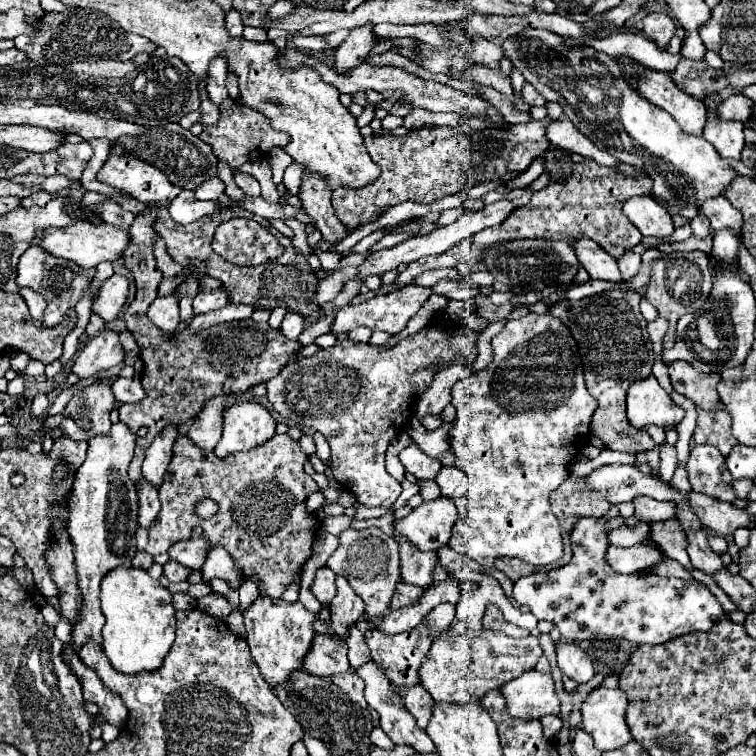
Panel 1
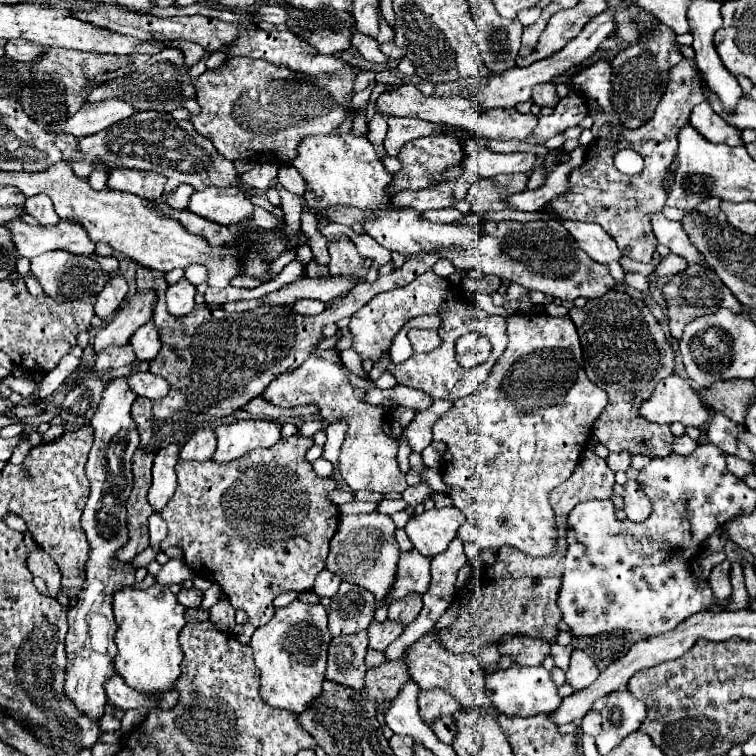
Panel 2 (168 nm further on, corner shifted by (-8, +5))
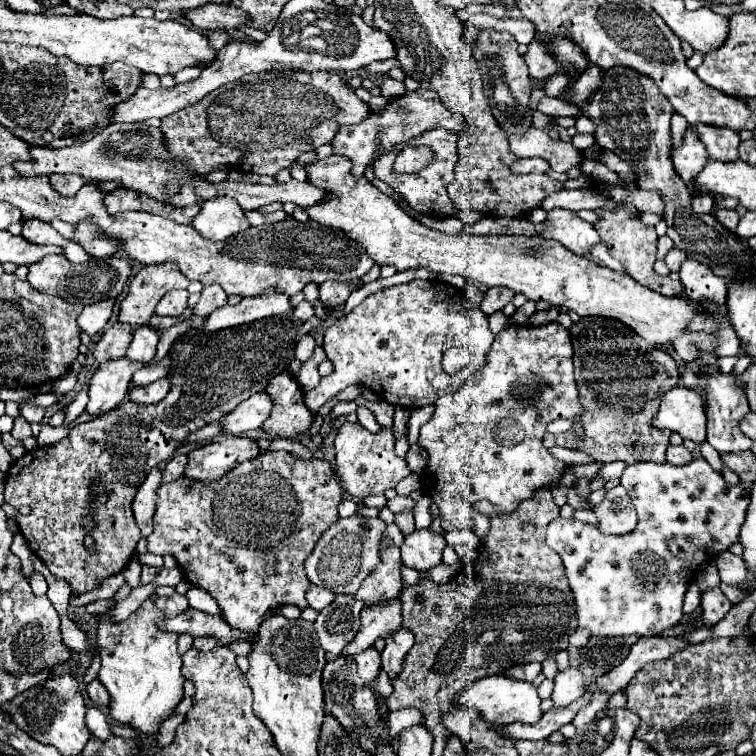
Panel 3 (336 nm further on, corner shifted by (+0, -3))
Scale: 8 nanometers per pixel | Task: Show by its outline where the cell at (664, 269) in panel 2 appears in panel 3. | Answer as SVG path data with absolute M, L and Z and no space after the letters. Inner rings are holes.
M671 248L671 250L669 250L669 254L667 254L667 264L669 264L671 272L677 272L677 270L681 268L683 260L689 260L683 250L679 250L679 248Z

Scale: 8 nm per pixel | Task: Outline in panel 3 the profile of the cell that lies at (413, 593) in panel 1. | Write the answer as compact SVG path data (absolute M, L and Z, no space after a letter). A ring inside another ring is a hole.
M399 628L393 636L387 636L385 642L385 650L381 652L381 670L387 672L389 680L393 680L403 670L403 660L413 646L413 638L411 632Z

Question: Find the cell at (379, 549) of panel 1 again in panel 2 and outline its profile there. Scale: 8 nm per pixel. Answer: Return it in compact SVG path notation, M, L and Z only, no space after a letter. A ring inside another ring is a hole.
M371 512L341 516L337 532L331 540L327 568L335 572L341 580L367 588L375 596L377 606L381 606L387 598L387 592L391 592L391 584L395 582L395 568L399 564L399 556L401 552L395 540L395 524L387 514Z

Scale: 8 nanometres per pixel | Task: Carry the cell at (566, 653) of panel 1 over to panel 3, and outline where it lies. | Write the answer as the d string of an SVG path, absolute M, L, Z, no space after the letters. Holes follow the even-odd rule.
M567 668L555 676L551 700L555 706L567 706L585 694L585 680L579 668Z

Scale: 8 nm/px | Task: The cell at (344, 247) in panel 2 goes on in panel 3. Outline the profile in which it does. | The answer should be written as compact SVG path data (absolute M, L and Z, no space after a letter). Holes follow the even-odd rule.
M325 282L319 286L319 300L323 302L325 310L337 310L345 304L351 294L351 282Z

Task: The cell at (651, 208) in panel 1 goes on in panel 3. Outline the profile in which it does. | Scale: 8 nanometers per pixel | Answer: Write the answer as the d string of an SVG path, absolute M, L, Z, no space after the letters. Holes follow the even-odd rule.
M683 262L681 270L681 282L685 286L685 294L691 300L709 300L717 304L725 304L727 298L727 280L719 280L711 272L711 268L703 266L701 262Z

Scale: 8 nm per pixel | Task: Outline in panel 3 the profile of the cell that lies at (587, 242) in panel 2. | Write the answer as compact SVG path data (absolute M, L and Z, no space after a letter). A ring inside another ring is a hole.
M555 208L547 212L545 222L531 228L533 228L533 234L557 240L571 252L579 256L587 256L587 258L589 258L589 248L595 242L599 242L597 230L589 222L581 220L575 212L565 210L565 208Z

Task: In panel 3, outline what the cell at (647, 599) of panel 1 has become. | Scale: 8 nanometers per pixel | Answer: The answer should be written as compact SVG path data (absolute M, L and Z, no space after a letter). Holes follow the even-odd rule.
M695 458L691 464L681 468L671 464L639 462L625 468L621 482L639 514L639 522L633 532L605 535L595 525L559 516L547 526L547 546L553 548L565 564L565 574L575 596L579 628L585 628L595 636L635 634L647 638L657 636L661 630L675 626L683 618L683 596L699 564L713 560L719 552L725 552L739 540L739 530L749 506L749 492L743 484L727 484L705 458Z

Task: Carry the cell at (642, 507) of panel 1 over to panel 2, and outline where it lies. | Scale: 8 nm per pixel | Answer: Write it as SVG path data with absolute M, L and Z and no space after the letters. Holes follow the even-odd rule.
M627 480L625 484L625 514L631 522L643 522L647 516L651 516L651 500L647 500L647 494L643 488L639 488L637 480Z

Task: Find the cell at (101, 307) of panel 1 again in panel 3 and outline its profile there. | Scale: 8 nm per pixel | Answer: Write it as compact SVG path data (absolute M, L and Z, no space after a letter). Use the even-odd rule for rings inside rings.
M101 300L97 304L89 304L83 308L83 312L77 318L77 324L83 332L87 332L89 336L95 336L97 332L101 332L105 328L105 324L109 322L113 312L113 300Z

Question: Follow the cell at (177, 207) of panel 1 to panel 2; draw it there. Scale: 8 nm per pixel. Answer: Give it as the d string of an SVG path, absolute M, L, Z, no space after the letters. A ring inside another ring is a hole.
M205 188L191 196L187 210L229 226L247 220L253 214L253 204L239 188Z

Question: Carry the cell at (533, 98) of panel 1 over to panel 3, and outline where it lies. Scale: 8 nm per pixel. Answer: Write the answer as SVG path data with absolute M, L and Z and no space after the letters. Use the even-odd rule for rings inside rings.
M545 96L541 100L539 110L549 114L549 116L555 116L555 118L557 116L575 116L575 118L579 118L583 114L583 110L579 106L571 106L563 98L549 98L549 96Z

